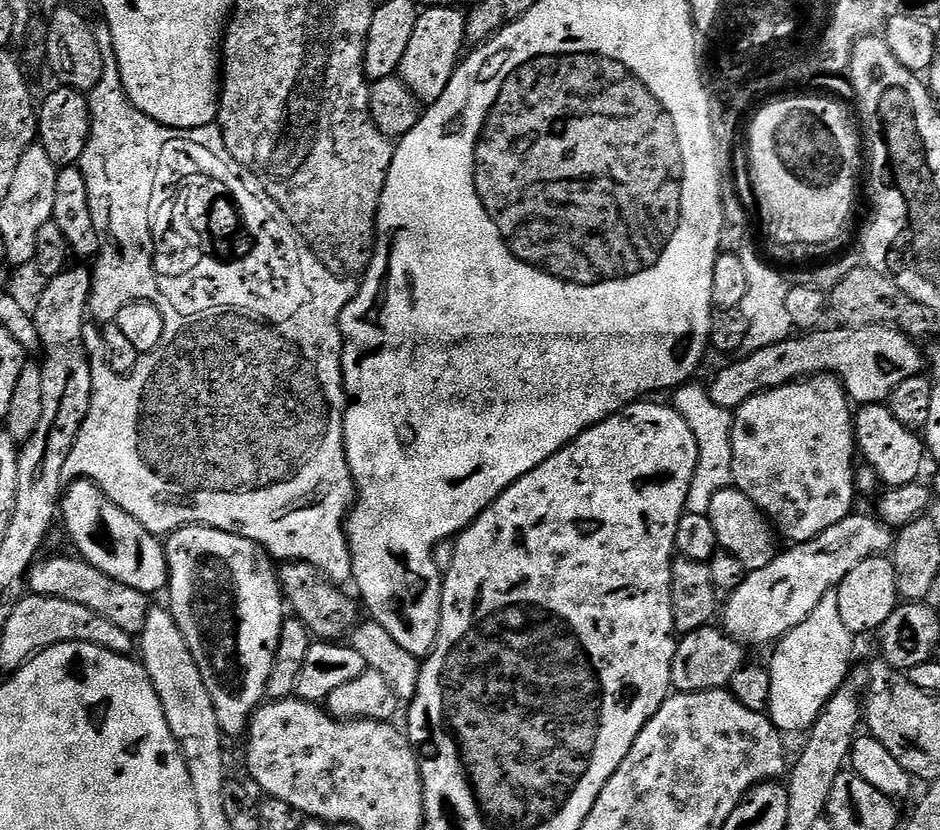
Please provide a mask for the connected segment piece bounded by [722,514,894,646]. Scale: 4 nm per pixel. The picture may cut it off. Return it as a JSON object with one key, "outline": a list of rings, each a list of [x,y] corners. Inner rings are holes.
{"outline":[[[853,514],[842,518],[838,526],[830,526],[830,530],[818,534],[818,538],[805,544],[792,544],[789,552],[781,551],[770,566],[748,572],[742,586],[723,601],[723,631],[745,646],[775,645],[787,632],[806,622],[810,614],[814,614],[818,602],[839,588],[842,578],[846,578],[858,562],[891,553],[893,543],[893,529],[886,527],[875,515]]]}

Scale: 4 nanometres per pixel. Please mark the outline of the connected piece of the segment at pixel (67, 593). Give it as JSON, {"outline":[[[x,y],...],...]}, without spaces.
{"outline":[[[52,556],[49,560],[37,559],[32,569],[28,571],[26,581],[31,595],[62,598],[66,602],[78,602],[78,606],[90,606],[94,614],[110,618],[114,626],[133,634],[140,633],[144,629],[150,607],[149,597],[134,590],[134,586],[122,586],[122,582],[114,582],[114,578],[102,574],[102,570],[90,566],[83,558],[72,556]]]}

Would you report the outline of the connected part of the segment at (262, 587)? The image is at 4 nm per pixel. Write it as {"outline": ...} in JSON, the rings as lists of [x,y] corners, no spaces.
{"outline":[[[187,524],[185,528],[167,537],[164,553],[168,559],[168,587],[166,589],[167,607],[172,613],[174,622],[178,622],[178,630],[182,630],[182,638],[186,638],[186,646],[190,646],[190,654],[194,654],[194,662],[198,662],[198,670],[202,670],[202,682],[206,682],[206,690],[210,690],[210,698],[214,702],[214,710],[218,714],[218,726],[225,737],[243,737],[248,730],[248,722],[256,709],[266,700],[266,682],[270,682],[270,670],[274,666],[274,658],[278,650],[278,640],[282,634],[282,626],[286,619],[286,601],[280,587],[280,578],[273,561],[258,547],[253,540],[242,538],[238,534],[230,534],[222,530],[207,528],[201,524]]]}

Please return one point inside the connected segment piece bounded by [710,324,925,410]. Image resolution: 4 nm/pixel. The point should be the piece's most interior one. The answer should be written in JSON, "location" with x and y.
{"location":[871,361]}

